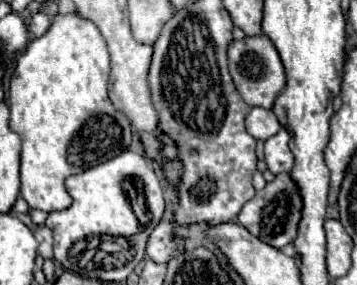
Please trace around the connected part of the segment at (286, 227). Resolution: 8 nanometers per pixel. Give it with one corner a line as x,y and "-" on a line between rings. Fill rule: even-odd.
283,172
277,174
273,182
269,182
263,190
259,190
255,194
255,198
251,198
239,212
237,222
247,228
255,238
259,238
261,242
273,246
273,248
285,248
287,244
291,244
297,236
297,224
301,220
301,192
295,184
295,180

